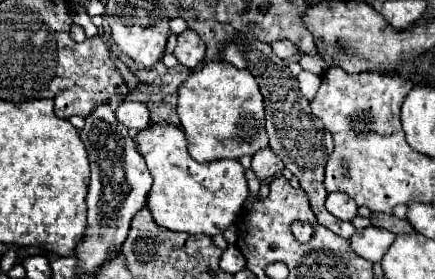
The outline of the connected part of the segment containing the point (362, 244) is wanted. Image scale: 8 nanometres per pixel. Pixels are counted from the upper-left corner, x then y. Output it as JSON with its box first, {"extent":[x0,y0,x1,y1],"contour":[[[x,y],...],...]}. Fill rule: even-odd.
{"extent":[350,225,396,263],"contour":[[[370,225],[366,229],[358,229],[350,237],[350,247],[354,249],[354,253],[376,263],[388,251],[388,247],[394,243],[394,239],[396,239],[396,235],[392,231]]]}

